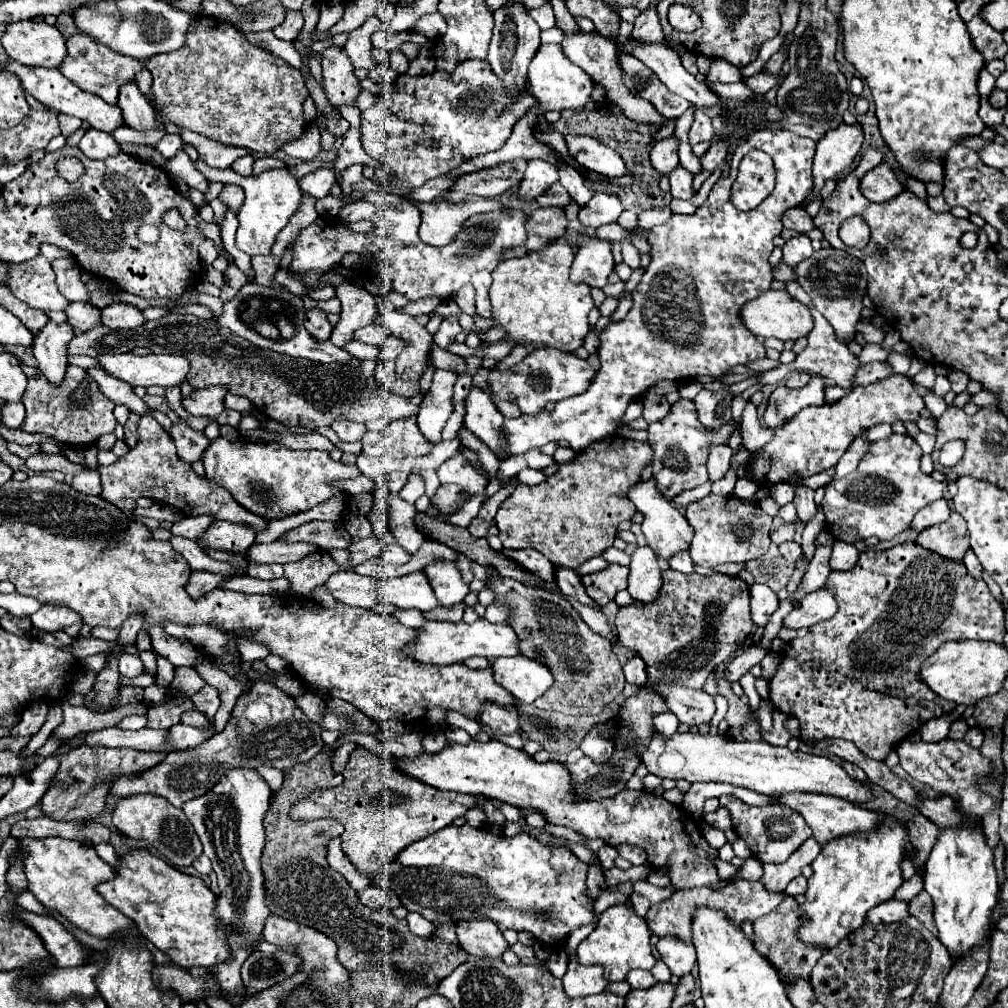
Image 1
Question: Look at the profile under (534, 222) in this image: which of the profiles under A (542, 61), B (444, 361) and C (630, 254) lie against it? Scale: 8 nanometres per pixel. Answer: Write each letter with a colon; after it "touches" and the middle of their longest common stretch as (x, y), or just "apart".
A: apart
B: apart
C: apart

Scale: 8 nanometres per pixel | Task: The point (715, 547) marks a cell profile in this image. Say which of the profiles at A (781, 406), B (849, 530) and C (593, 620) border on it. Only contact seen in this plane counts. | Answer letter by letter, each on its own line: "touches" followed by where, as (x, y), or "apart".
A: apart
B: apart
C: apart

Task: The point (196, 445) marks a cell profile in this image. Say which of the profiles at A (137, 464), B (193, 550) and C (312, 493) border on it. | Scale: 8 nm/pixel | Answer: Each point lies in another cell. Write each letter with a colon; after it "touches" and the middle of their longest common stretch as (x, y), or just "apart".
A: touches (176, 449)
B: apart
C: touches (205, 451)

